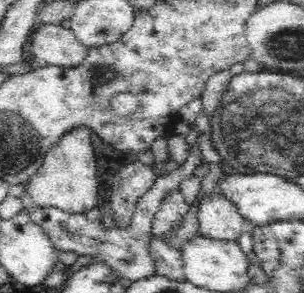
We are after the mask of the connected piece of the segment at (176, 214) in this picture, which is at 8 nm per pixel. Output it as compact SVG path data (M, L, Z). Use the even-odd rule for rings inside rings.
M178 188L168 194L152 223L154 239L174 245L175 238L172 233L181 229L182 219L190 212L190 208L191 206L186 203Z

